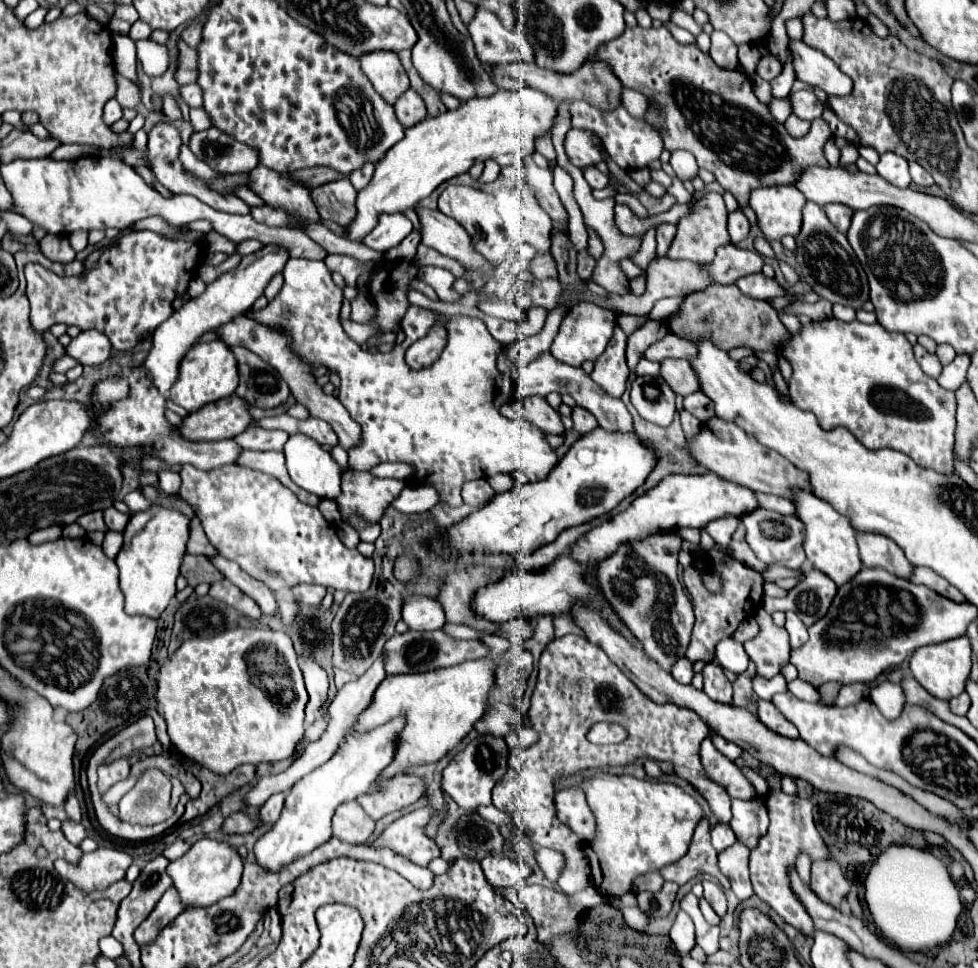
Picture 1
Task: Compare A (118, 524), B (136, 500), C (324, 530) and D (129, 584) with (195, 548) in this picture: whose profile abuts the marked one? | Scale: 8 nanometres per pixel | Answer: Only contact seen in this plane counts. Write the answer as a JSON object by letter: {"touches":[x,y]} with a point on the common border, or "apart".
{"A":"apart","B":"apart","C":{"touches":[205,535]},"D":{"touches":[189,535]}}

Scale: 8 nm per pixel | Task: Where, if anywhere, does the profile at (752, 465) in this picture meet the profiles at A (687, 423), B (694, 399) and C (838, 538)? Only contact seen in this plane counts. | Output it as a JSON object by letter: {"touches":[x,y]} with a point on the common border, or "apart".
{"A":{"touches":[695,434]},"B":{"touches":[709,420]},"C":{"touches":[799,489]}}

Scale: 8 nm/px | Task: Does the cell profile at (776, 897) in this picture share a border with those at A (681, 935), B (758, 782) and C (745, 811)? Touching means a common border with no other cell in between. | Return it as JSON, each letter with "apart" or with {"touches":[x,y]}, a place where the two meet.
{"A":"apart","B":{"touches":[767,788]},"C":{"touches":[768,825]}}

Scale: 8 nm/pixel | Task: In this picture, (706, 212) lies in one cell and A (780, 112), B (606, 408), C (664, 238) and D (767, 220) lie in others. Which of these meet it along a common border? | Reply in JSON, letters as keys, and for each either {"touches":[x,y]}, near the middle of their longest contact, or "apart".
{"A":"apart","B":"apart","C":{"touches":[672,240]},"D":"apart"}

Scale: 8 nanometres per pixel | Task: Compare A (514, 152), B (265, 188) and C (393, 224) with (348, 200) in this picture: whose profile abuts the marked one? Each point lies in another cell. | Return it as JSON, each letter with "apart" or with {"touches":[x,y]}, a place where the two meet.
{"A":{"touches":[357,210]},"B":{"touches":[314,204]},"C":"apart"}

